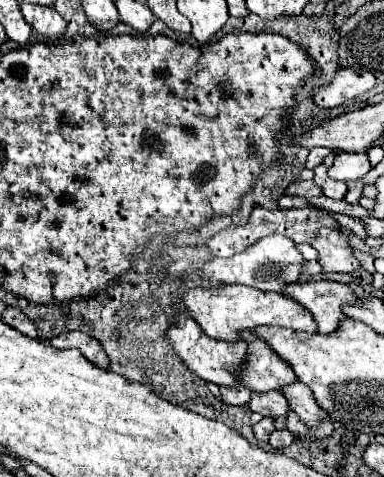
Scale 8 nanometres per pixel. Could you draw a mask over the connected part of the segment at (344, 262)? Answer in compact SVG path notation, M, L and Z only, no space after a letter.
M319 231L319 237L311 245L319 251L319 263L323 265L323 269L327 273L351 273L351 271L357 271L361 267L359 259L355 257L355 249L349 245L349 237L343 235L343 233Z

